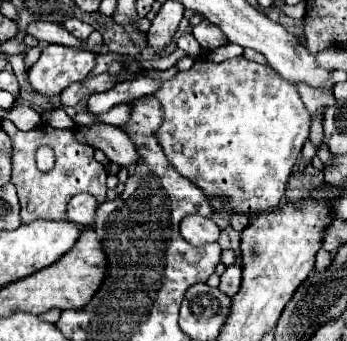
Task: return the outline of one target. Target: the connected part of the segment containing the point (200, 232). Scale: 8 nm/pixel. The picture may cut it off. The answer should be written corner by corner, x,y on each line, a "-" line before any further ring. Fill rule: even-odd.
185,216
181,220
181,236
191,244
191,246
203,246
209,242
217,242
221,234
221,228
211,220
203,216

